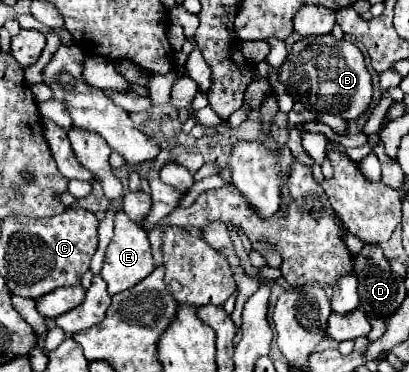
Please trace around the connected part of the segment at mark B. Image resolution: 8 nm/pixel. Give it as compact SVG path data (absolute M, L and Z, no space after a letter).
M332 34L298 40L280 68L280 78L290 88L292 98L296 102L304 102L308 110L318 114L334 112L344 120L358 120L364 116L374 96L372 76L358 46L348 40L334 40Z

